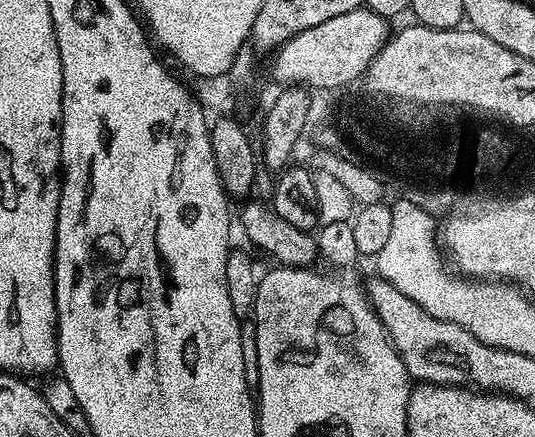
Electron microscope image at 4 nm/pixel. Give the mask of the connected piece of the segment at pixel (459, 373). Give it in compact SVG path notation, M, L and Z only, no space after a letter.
M373 277L367 283L369 303L385 326L389 340L395 345L410 380L434 383L444 387L468 387L482 393L500 393L512 397L517 389L517 353L483 345L467 329L439 317L431 317L427 309L415 305L407 293L399 293L395 285Z

